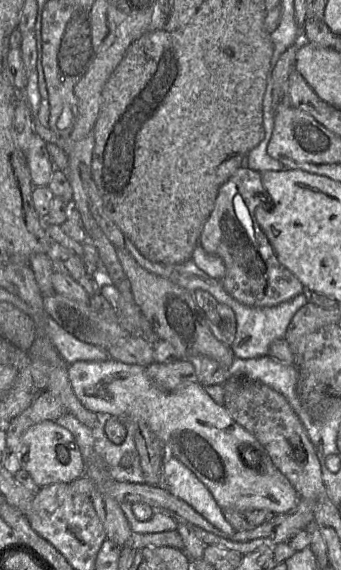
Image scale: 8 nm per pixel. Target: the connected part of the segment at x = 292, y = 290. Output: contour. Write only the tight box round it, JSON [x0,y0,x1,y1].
[199,168,304,307]

